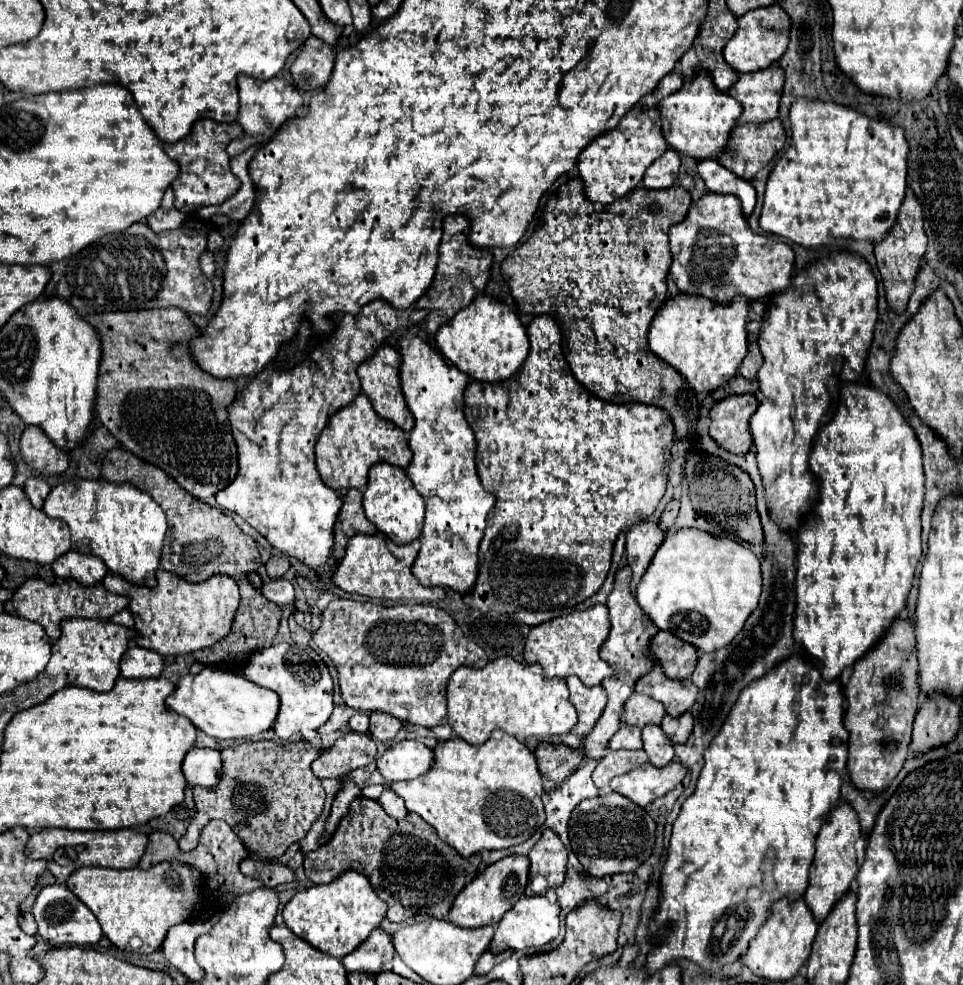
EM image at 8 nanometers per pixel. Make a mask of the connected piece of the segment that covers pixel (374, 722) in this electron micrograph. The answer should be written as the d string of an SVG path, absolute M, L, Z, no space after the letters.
M372 712L370 714L370 734L378 738L380 742L392 740L402 728L402 722L396 720L394 716L388 716L386 712Z

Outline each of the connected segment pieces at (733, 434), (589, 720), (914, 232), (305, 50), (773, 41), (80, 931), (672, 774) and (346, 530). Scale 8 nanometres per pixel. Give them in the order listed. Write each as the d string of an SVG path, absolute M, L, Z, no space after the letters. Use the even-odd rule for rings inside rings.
M754 394L726 396L710 410L710 436L712 440L732 452L746 454L752 446L752 434L748 430L748 420L756 412L758 402Z
M568 676L566 678L568 688L570 688L570 702L578 712L578 724L574 728L574 732L578 736L586 736L596 720L600 718L604 706L606 706L606 692L602 686L584 686L580 684L580 680L576 680L576 676Z
M906 192L906 200L900 208L896 226L892 226L892 230L888 232L888 236L882 242L874 244L874 254L878 260L878 270L886 288L886 300L888 306L896 312L902 314L906 310L906 304L910 300L910 294L914 292L914 282L916 282L916 274L922 266L922 258L926 254L926 234L924 234L924 216L922 216L922 208L920 202L916 200L916 196L910 192Z
M312 34L304 42L294 64L290 66L290 74L298 90L314 92L326 86L332 68L334 68L334 48Z
M778 4L746 12L744 16L738 18L738 30L724 48L726 62L742 74L768 68L772 62L778 62L780 56L786 52L790 40L790 26L792 22L788 20L788 14Z
M52 884L40 890L32 914L38 922L38 934L52 944L96 944L102 938L102 928L96 916L80 902L64 884Z
M646 762L628 774L616 776L610 782L610 788L638 806L646 806L676 788L684 780L686 772L688 770L680 762L670 762L664 768L656 768Z
M348 490L344 496L344 506L338 514L336 528L334 528L334 558L342 560L346 552L346 544L356 534L374 534L378 528L364 516L362 510L362 492L360 490Z

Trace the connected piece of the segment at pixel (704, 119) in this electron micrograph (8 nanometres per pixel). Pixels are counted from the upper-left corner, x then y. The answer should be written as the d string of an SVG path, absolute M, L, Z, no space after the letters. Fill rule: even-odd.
M698 72L696 78L686 80L678 92L666 96L660 102L662 132L666 142L678 154L690 156L694 160L716 160L728 150L726 146L740 112L742 104L724 92L716 92L712 78L706 72Z

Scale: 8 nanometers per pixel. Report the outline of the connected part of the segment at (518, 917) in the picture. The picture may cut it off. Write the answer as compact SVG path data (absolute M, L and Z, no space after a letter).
M524 896L498 922L496 934L490 942L490 950L494 954L500 954L506 948L522 950L522 948L528 948L528 946L544 946L544 944L548 944L550 940L554 940L558 936L558 922L560 922L558 916L560 916L558 902L552 904L552 902L548 902L546 896Z

